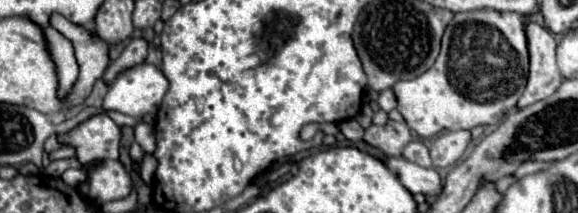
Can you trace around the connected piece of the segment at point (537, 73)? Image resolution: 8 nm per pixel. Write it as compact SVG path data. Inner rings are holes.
M528 21L526 35L530 49L530 73L518 107L526 107L542 97L550 97L550 93L554 93L562 81L562 75L556 67L556 41L552 33L542 25Z

